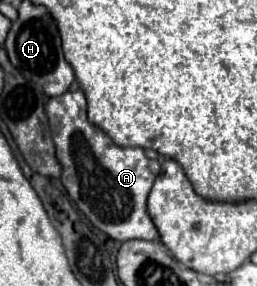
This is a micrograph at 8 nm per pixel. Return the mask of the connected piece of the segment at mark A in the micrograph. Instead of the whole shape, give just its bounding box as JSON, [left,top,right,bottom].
[47,91,161,241]

